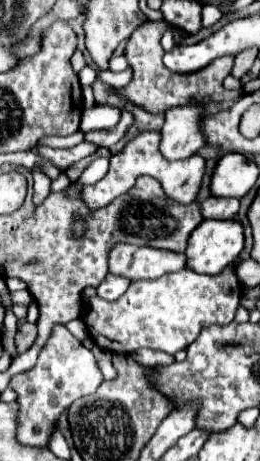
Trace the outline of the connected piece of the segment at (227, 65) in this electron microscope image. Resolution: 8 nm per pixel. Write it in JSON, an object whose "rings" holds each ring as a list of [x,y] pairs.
{"rings":[[[147,21],[143,23],[143,27],[139,27],[135,31],[135,35],[131,35],[131,39],[127,41],[125,47],[125,59],[129,63],[129,67],[133,69],[133,79],[121,87],[115,89],[115,93],[125,99],[131,101],[133,105],[149,111],[149,113],[165,113],[171,107],[179,107],[179,105],[187,105],[187,101],[197,101],[197,103],[223,103],[227,99],[233,99],[231,91],[223,89],[223,79],[227,75],[231,75],[233,69],[233,55],[223,55],[219,59],[215,59],[213,63],[209,63],[207,67],[203,67],[201,71],[195,73],[187,73],[187,75],[179,75],[179,73],[169,73],[167,67],[163,67],[163,47],[159,43],[163,31],[167,31],[165,27],[167,23],[159,23],[159,21]]]}

